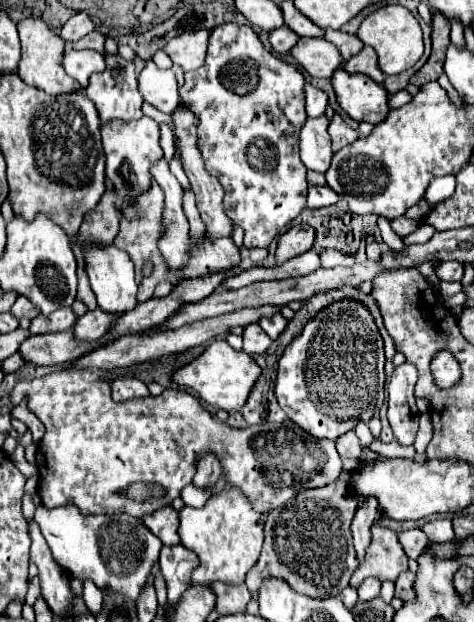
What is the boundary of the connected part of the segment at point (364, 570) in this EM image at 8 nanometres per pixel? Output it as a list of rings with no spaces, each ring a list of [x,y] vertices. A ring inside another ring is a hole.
[[[375,522],[371,534],[371,546],[367,548],[365,562],[351,576],[351,588],[359,588],[359,584],[369,576],[375,576],[379,580],[397,580],[397,576],[409,568],[409,558],[399,542],[397,532]]]

